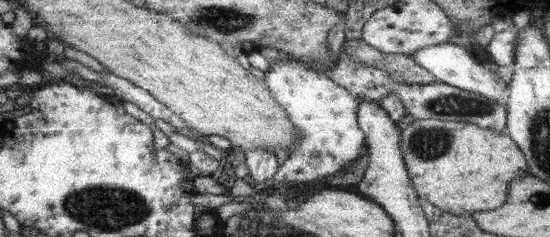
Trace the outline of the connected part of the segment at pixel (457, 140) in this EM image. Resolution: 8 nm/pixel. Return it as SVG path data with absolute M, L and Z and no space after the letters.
M414 119L404 128L400 146L418 195L454 215L502 207L508 201L510 181L530 175L526 157L514 138L474 123Z

